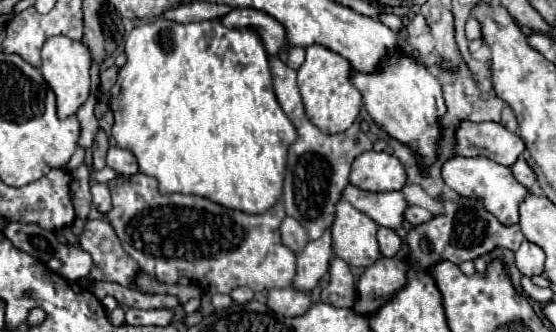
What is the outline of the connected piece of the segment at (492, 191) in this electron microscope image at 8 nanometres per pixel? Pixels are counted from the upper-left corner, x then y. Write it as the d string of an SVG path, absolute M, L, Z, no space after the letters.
M454 157L442 167L442 177L448 187L452 187L462 197L472 197L478 203L486 207L502 225L510 227L518 223L518 207L520 203L530 195L530 189L522 187L516 179L510 167L504 167L500 163L494 163L486 157Z

